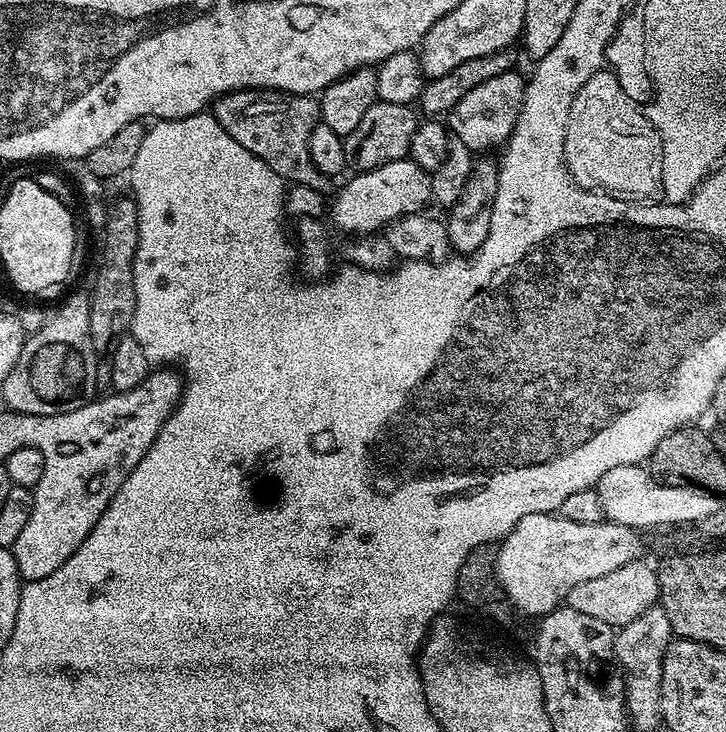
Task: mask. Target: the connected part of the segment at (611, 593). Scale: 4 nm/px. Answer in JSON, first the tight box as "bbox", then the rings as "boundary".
{"bbox":[567,563,660,630],"boundary":[[[644,563],[627,564],[618,570],[610,570],[610,574],[602,574],[602,578],[590,578],[590,582],[574,586],[574,590],[568,592],[567,607],[582,610],[582,614],[590,614],[590,618],[606,622],[613,630],[619,630],[625,624],[639,620],[646,609],[657,603],[660,594],[656,568]]]}

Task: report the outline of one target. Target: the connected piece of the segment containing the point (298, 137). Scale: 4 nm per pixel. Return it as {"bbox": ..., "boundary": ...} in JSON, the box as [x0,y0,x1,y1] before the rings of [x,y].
{"bbox":[210,88,322,185],"boundary":[[[240,88],[236,92],[228,92],[224,96],[212,101],[210,114],[238,142],[238,146],[246,146],[250,154],[254,154],[274,174],[278,174],[289,185],[319,185],[322,174],[317,171],[314,162],[310,158],[310,146],[308,139],[314,130],[314,126],[321,123],[320,105],[315,95],[298,96],[294,92],[277,92],[267,88]]]}

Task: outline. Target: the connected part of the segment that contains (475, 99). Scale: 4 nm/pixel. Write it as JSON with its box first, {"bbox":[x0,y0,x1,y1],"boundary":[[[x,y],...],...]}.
{"bbox":[446,70,525,154],"boundary":[[[516,70],[499,74],[496,78],[489,78],[480,86],[474,86],[468,93],[463,94],[461,100],[446,113],[446,123],[449,133],[462,142],[473,154],[484,154],[487,148],[499,149],[507,145],[516,130],[518,114],[522,110],[524,101],[525,77],[521,77]]]}

